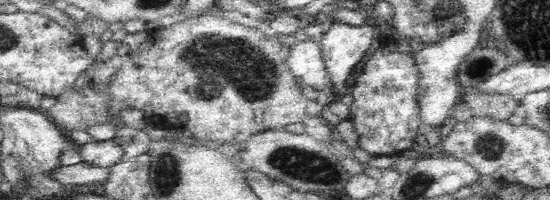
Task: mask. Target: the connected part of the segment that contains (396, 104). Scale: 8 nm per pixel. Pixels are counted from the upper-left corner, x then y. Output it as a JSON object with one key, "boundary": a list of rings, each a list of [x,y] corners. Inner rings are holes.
{"boundary":[[[384,46],[371,53],[351,90],[354,101],[349,106],[349,120],[359,137],[358,148],[372,157],[399,156],[420,139],[419,105],[416,99],[417,67],[414,58],[396,50],[389,52],[389,48],[391,46]]]}

